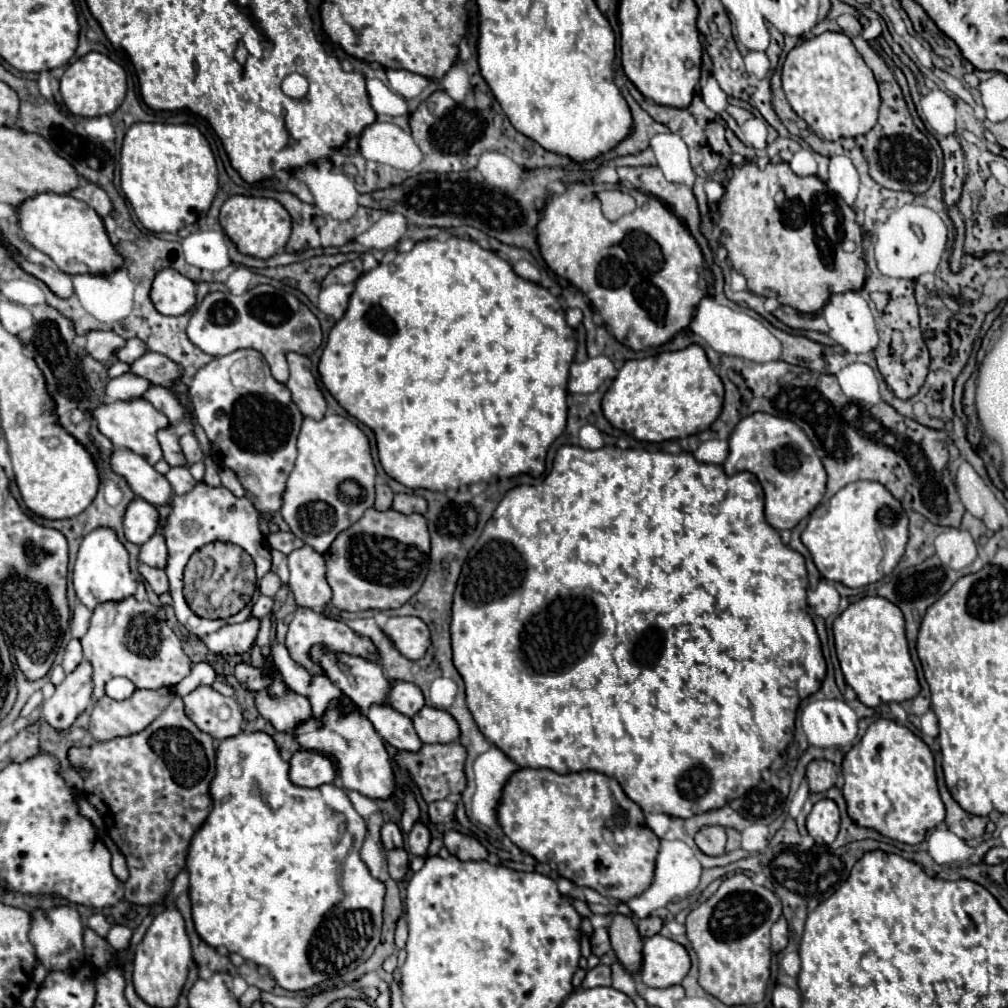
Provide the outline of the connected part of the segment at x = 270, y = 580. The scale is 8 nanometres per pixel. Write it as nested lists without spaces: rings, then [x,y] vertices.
[[[273,572],[265,574],[265,578],[261,578],[261,582],[259,582],[259,592],[263,596],[275,596],[279,588],[281,588],[281,582],[279,582],[277,574],[273,574]]]

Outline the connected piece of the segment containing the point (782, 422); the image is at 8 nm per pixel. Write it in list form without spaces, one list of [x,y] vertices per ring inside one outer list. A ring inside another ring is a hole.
[[[755,412],[743,418],[729,438],[729,456],[723,470],[731,476],[737,472],[751,472],[765,492],[765,518],[775,530],[791,530],[807,518],[821,502],[827,474],[807,434],[791,420],[777,418],[765,412]],[[755,454],[763,460],[757,462]]]

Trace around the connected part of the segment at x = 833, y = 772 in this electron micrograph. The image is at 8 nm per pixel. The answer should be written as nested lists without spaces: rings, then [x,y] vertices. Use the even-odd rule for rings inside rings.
[[[813,760],[807,766],[809,792],[813,792],[813,794],[827,792],[835,784],[837,774],[839,774],[839,770],[831,762],[827,762],[827,760]]]

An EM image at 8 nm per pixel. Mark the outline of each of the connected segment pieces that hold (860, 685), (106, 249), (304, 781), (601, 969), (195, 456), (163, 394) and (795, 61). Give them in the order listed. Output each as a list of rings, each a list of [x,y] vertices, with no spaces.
[[[865,596],[849,604],[847,610],[835,618],[833,636],[845,682],[865,706],[873,708],[881,702],[905,702],[919,694],[917,672],[905,638],[905,620],[895,604],[881,596]]]
[[[41,192],[33,198],[27,198],[25,202],[13,206],[13,210],[19,214],[19,230],[25,236],[25,240],[47,254],[63,272],[67,274],[107,274],[113,272],[123,264],[123,258],[115,254],[115,246],[109,242],[109,236],[105,232],[101,216],[87,206],[85,202],[67,196],[67,194],[53,194],[53,192]]]
[[[301,750],[289,760],[289,780],[295,786],[315,788],[321,784],[329,784],[337,778],[333,762],[313,750]]]
[[[599,964],[591,970],[587,970],[587,976],[581,984],[581,988],[595,988],[595,986],[609,986],[611,984],[611,970],[605,964]]]
[[[183,434],[181,440],[179,440],[181,448],[183,448],[183,454],[185,454],[185,460],[187,460],[187,468],[191,468],[193,464],[201,462],[203,460],[203,452],[201,452],[201,446],[195,438],[195,434]]]
[[[149,386],[149,390],[143,394],[145,400],[149,400],[159,412],[163,412],[169,422],[173,422],[175,426],[179,426],[183,422],[183,408],[179,404],[179,400],[163,386]]]
[[[823,32],[797,44],[783,62],[783,90],[791,108],[823,140],[867,134],[879,116],[879,86],[873,72],[845,34]]]

